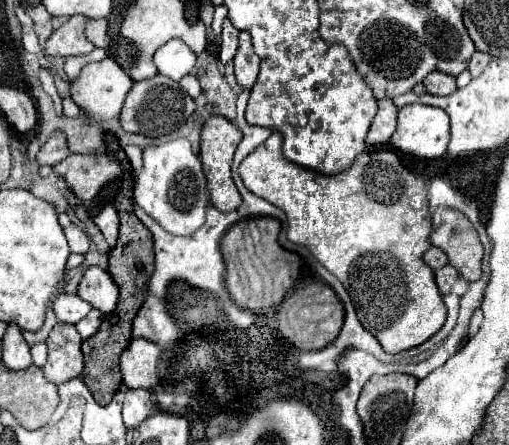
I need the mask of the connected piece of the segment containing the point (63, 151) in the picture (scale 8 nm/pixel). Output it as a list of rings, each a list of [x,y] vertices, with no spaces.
[[[51,135],[47,139],[47,143],[39,149],[39,153],[35,155],[35,163],[37,165],[57,165],[59,161],[63,161],[65,157],[69,155],[67,151],[67,143],[65,143],[65,137],[63,135]]]

